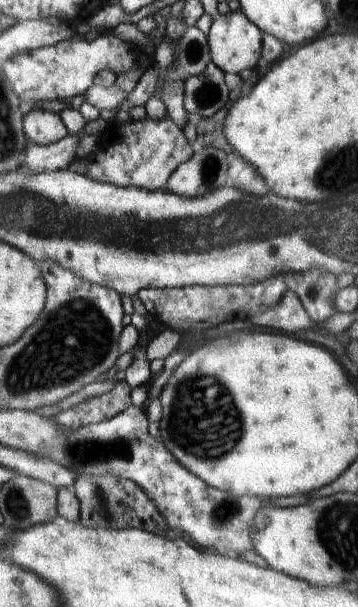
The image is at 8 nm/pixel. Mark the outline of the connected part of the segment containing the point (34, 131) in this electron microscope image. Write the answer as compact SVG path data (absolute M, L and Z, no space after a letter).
M39 106L23 116L23 132L26 140L44 147L66 139L69 134L60 120L60 114L52 114Z

